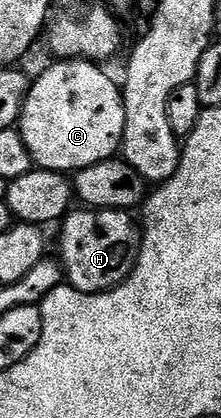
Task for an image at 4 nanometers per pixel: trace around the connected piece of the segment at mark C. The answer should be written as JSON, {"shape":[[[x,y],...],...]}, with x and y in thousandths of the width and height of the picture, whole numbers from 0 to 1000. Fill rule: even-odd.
{"shape":[[[281,144],[235,148],[167,191],[158,184],[140,194],[81,304],[163,402],[199,402],[213,411],[339,416],[389,397],[502,383],[548,361],[570,292],[561,225],[548,203],[529,194],[520,201],[452,163],[466,160],[448,151],[407,144]]]}

